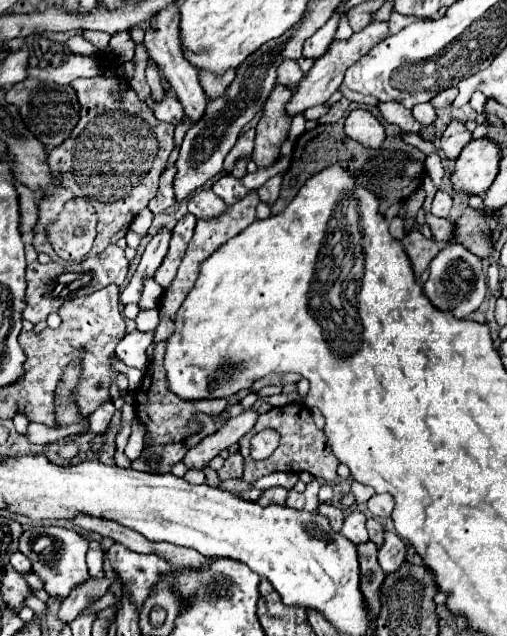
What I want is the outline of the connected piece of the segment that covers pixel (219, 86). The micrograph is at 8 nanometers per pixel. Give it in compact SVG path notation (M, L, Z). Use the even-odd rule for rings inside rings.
M198 71L200 77L200 85L204 89L204 93L208 95L208 99L218 99L224 95L224 91L228 89L228 85L234 81L234 71L228 71L226 75L218 77L218 75L208 75L208 71Z

